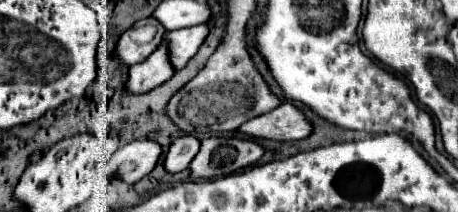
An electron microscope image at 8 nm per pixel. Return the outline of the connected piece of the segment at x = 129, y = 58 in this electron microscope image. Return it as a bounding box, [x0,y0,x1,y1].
[116,17,166,65]

